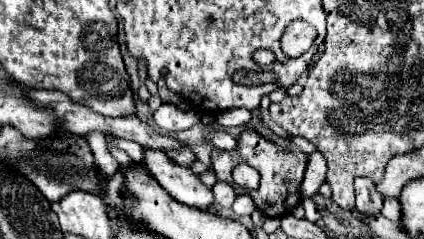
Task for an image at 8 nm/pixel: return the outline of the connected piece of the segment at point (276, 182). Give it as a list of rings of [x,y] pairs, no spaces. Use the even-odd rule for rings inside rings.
[[[243,128],[243,132],[239,134],[237,138],[237,148],[231,150],[231,152],[223,152],[223,150],[213,150],[211,154],[211,164],[217,172],[217,178],[219,180],[225,180],[229,182],[233,188],[235,188],[235,194],[249,194],[257,208],[267,214],[267,216],[287,216],[293,212],[293,208],[299,204],[301,200],[301,194],[299,194],[299,186],[301,186],[301,180],[303,180],[303,174],[305,174],[305,166],[307,166],[307,160],[309,156],[303,154],[303,152],[291,152],[287,150],[285,146],[279,146],[275,142],[269,142],[267,138],[263,138],[261,134],[257,134],[255,130],[251,128]],[[231,154],[235,154],[235,160],[231,160]],[[235,164],[251,164],[259,174],[261,174],[261,184],[257,190],[245,190],[241,186],[237,186],[231,178],[231,168]]]

